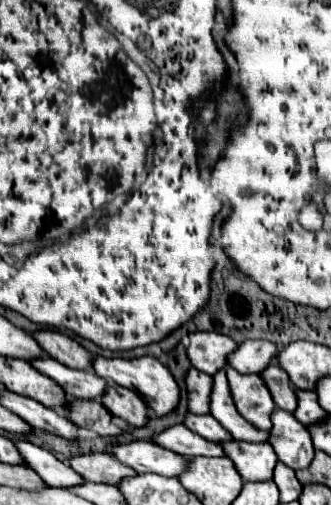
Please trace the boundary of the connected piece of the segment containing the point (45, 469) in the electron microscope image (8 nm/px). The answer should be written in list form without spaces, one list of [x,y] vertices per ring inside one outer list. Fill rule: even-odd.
[[[18,441],[16,443],[20,455],[24,457],[24,461],[50,485],[56,489],[68,489],[68,487],[76,487],[78,483],[82,483],[84,479],[80,475],[76,475],[76,471],[72,471],[72,467],[68,467],[66,463],[58,461],[50,451],[32,445],[28,441]]]

